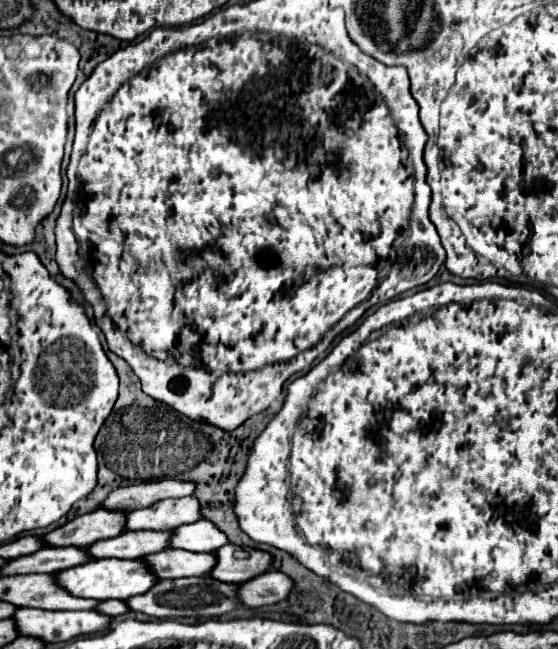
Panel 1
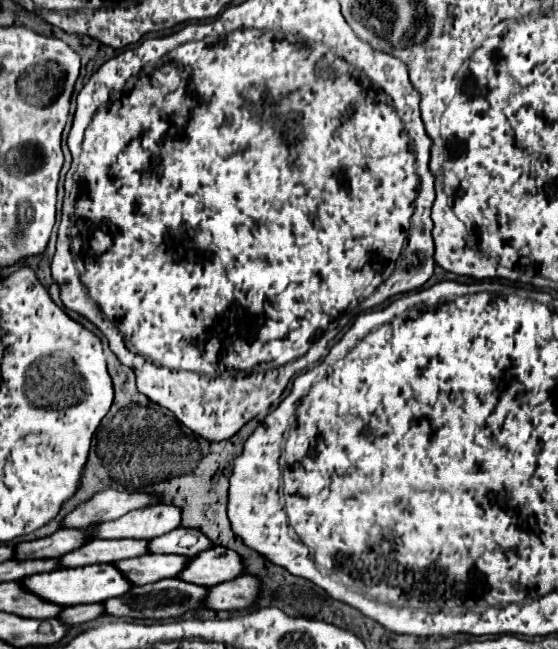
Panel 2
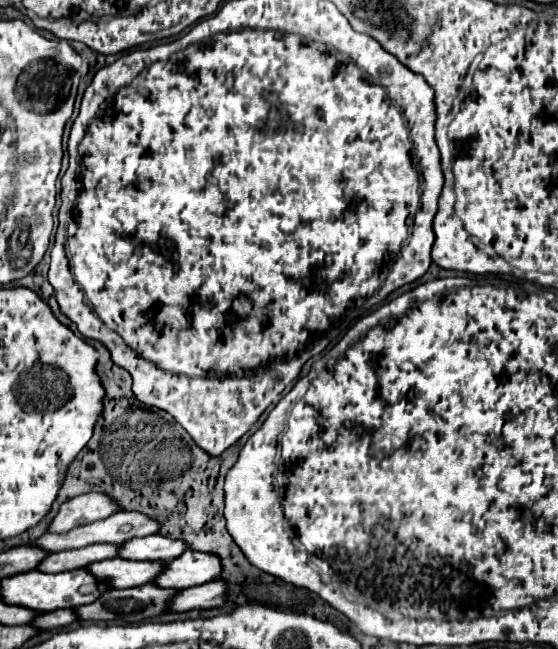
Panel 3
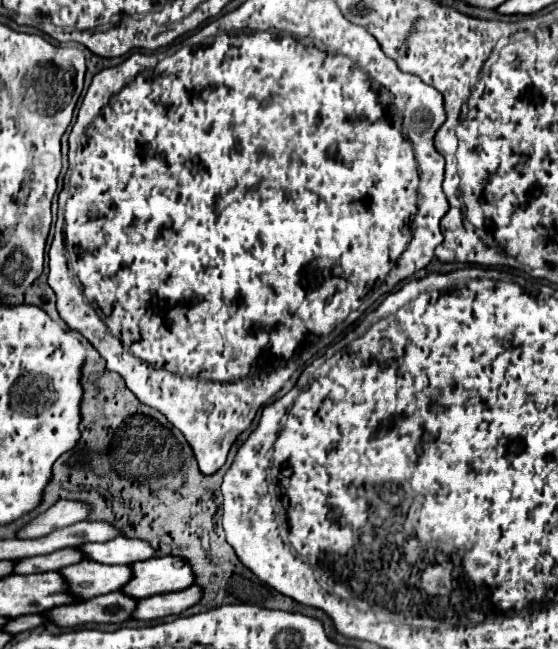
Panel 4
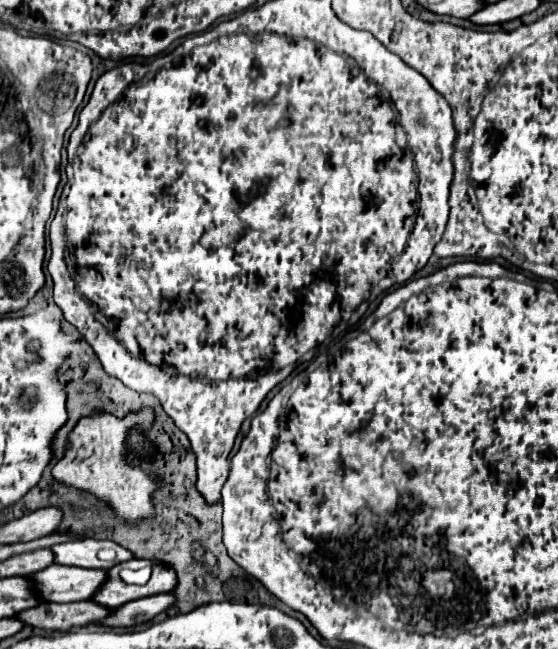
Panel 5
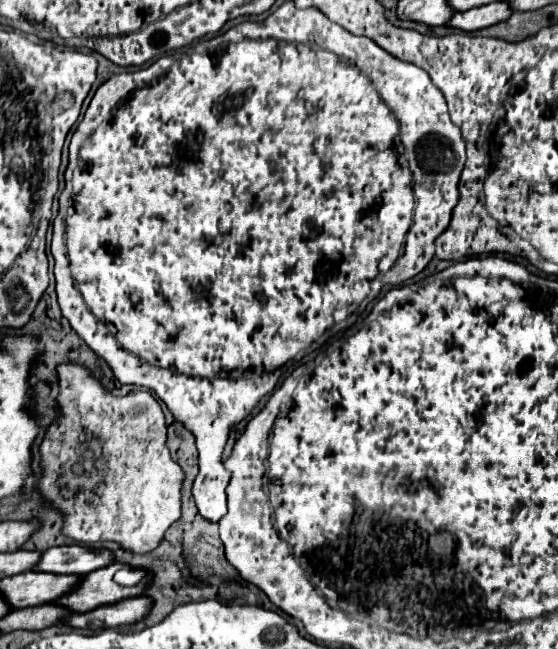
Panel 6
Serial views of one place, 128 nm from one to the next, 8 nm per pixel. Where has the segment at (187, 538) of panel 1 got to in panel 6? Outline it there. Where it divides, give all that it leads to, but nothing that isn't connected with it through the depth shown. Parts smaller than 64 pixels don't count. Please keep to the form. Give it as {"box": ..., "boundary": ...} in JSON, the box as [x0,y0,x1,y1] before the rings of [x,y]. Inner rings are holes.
{"box":[34,544,114,576],"boundary":[[[72,544],[72,546],[54,546],[54,548],[46,550],[34,570],[86,576],[88,572],[110,566],[112,562],[114,560],[112,560],[110,550],[100,550],[99,552],[86,548],[86,546],[80,546],[80,544]]]}

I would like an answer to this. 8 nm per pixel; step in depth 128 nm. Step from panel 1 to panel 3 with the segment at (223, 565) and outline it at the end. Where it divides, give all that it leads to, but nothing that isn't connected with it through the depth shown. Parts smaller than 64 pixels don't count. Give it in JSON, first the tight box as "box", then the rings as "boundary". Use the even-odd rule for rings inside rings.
{"box":[156,550,222,590],"boundary":[[[188,550],[176,560],[168,562],[168,568],[156,578],[156,584],[162,588],[184,590],[220,578],[220,572],[222,564],[218,556],[212,556],[210,552]]]}

